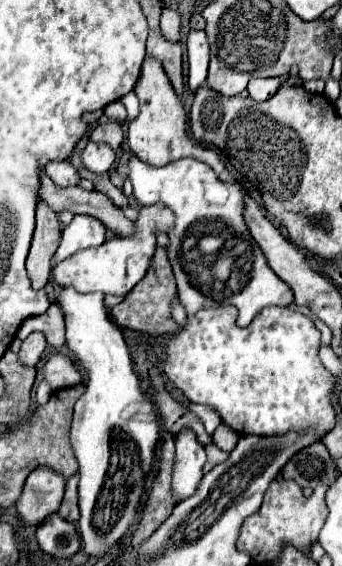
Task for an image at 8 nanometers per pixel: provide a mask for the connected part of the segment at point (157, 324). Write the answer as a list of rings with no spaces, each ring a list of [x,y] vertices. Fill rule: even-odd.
[[[157,246],[151,266],[149,266],[147,274],[143,276],[143,280],[123,298],[121,304],[113,306],[109,314],[117,326],[127,326],[129,330],[151,334],[151,336],[167,336],[167,334],[175,334],[179,330],[179,324],[171,316],[171,304],[175,298],[177,298],[177,286],[175,286],[175,278],[171,272],[167,252],[165,252],[165,248]]]

